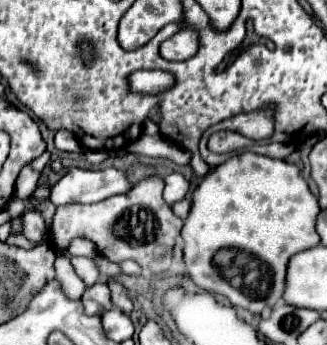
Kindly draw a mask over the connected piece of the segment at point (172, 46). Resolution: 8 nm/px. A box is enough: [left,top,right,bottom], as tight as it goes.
[160,29,198,61]

